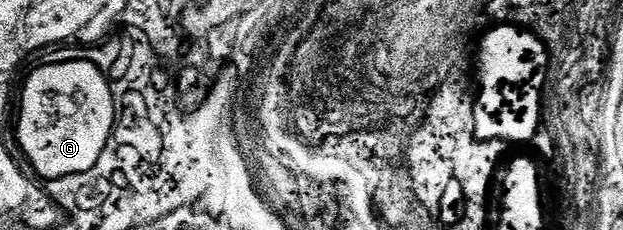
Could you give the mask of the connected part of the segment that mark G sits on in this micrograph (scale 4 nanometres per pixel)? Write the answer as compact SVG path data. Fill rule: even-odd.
M52 66L52 70L40 70L23 83L24 99L20 102L20 146L36 169L35 177L61 180L71 171L87 169L102 154L105 139L109 137L104 126L104 110L92 110L92 114L80 114L80 102L64 102L64 98L80 98L80 82L84 82L84 98L88 98L88 82L92 82L92 98L107 101L104 81L92 66Z

